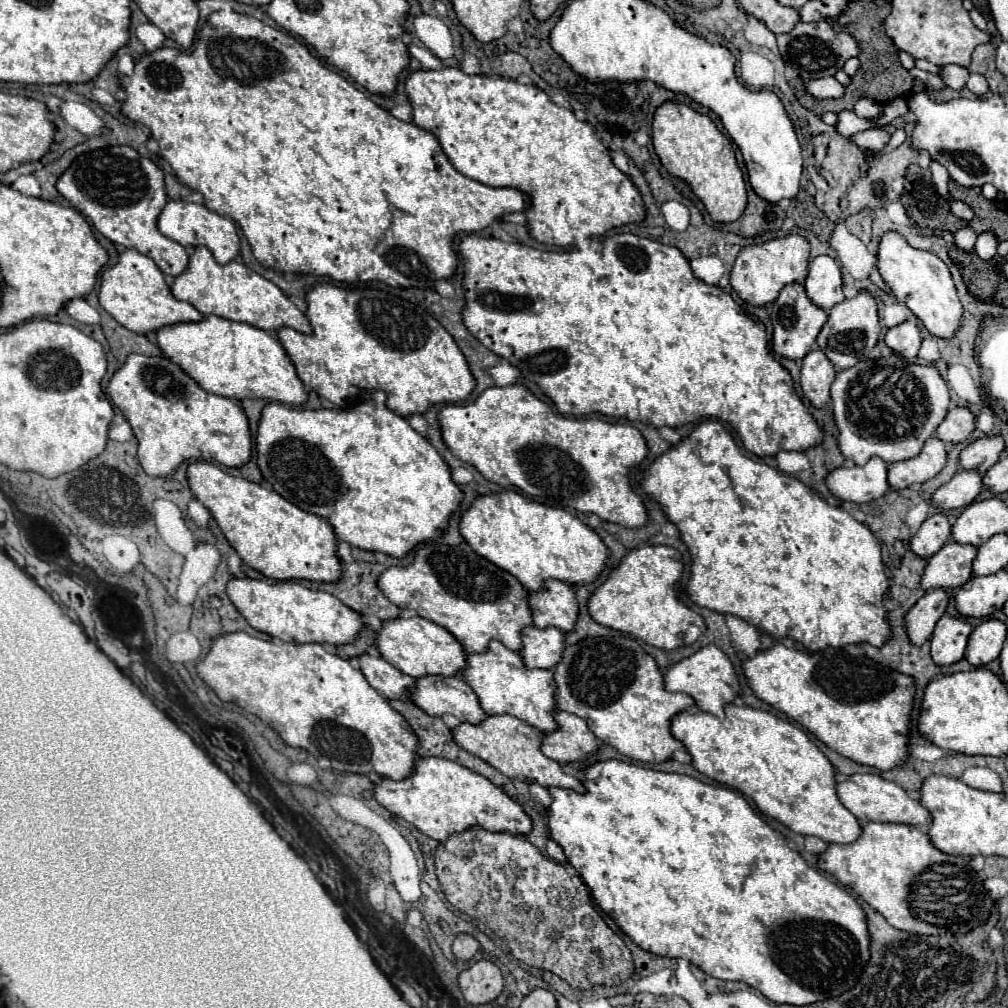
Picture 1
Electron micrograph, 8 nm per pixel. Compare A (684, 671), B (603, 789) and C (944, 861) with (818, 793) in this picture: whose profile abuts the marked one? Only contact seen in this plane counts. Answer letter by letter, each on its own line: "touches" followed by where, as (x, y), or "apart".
A: touches (716, 715)
B: touches (730, 788)
C: touches (849, 843)

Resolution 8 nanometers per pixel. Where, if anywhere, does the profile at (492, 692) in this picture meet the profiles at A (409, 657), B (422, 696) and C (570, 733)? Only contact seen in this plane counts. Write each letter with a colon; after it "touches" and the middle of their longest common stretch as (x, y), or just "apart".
A: touches (466, 665)
B: touches (475, 694)
C: touches (557, 724)

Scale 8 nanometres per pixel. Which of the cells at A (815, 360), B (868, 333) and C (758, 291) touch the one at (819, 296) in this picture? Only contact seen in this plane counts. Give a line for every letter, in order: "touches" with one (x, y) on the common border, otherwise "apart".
A: apart
B: touches (835, 304)
C: touches (807, 272)

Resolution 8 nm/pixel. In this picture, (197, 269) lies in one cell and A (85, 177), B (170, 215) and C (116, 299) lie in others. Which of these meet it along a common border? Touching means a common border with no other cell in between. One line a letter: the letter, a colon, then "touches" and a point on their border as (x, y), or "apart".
A: touches (187, 266)
B: touches (213, 254)
C: touches (185, 301)

